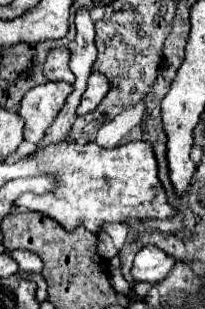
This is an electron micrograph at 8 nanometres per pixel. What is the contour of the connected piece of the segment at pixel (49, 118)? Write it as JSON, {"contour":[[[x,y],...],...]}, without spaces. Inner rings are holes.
{"contour":[[[51,81],[29,89],[21,101],[19,115],[25,119],[25,139],[39,143],[61,111],[67,95],[71,93],[71,83]]]}

